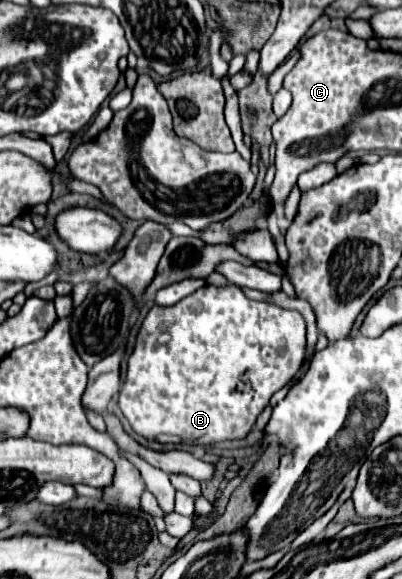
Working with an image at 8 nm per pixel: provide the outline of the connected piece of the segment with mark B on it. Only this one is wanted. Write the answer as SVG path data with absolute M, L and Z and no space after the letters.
M205 284L173 306L163 308L155 304L151 308L127 360L127 376L121 382L117 404L133 432L147 440L161 444L181 444L181 436L183 444L243 440L269 404L269 398L301 368L305 358L305 332L305 318L297 310L249 300L237 286L217 288Z

